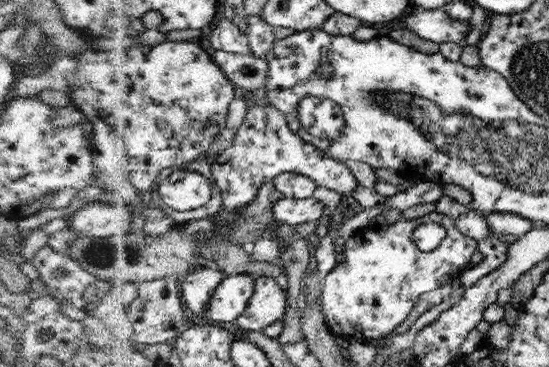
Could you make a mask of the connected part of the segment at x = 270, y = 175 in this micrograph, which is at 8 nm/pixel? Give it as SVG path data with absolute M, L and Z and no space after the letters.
M271 104L268 107L255 105L250 109L246 123L238 129L233 145L213 161L213 171L215 182L224 194L224 207L233 213L247 209L247 205L257 200L261 189L283 173L298 173L314 178L319 186L347 196L351 196L361 186L346 162L327 157L319 146L307 143L290 127L286 115Z

